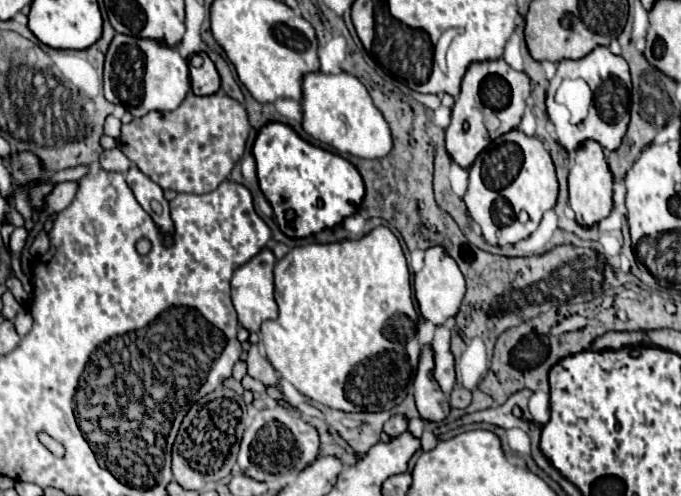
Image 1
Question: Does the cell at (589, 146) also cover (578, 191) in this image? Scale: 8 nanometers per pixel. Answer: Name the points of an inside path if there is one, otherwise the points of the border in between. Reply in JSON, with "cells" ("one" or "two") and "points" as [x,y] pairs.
{"cells":"one","points":[[588,184]]}

